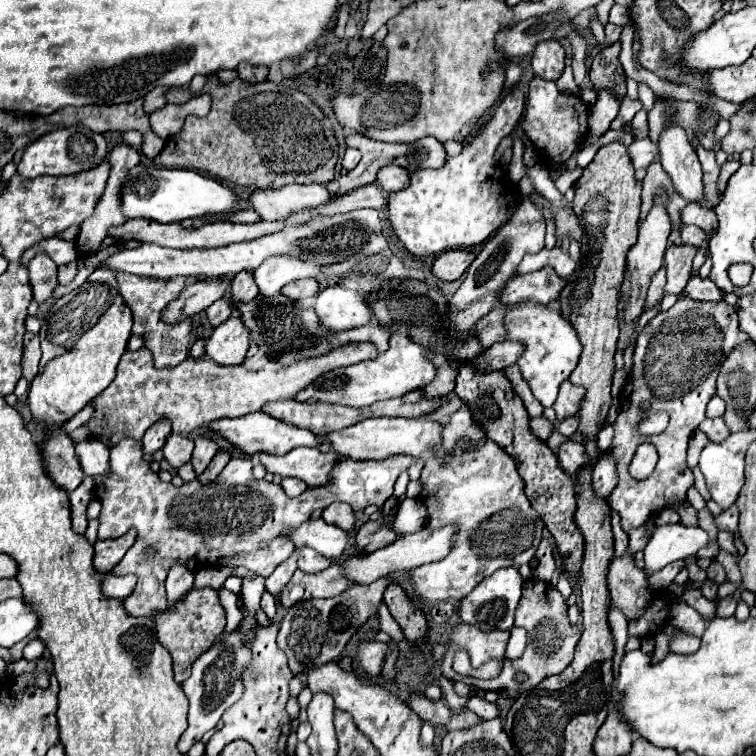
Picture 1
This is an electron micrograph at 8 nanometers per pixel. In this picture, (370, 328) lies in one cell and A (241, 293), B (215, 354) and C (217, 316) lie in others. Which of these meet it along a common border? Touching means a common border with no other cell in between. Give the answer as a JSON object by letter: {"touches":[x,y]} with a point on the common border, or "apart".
{"A":{"touches":[242,301]},"B":{"touches":[243,324]},"C":{"touches":[230,304]}}

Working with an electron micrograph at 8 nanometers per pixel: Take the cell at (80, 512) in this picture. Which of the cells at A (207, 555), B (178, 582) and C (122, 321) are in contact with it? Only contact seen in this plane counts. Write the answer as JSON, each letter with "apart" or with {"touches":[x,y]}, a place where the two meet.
{"A":{"touches":[94,487]},"B":"apart","C":{"touches":[78,485]}}

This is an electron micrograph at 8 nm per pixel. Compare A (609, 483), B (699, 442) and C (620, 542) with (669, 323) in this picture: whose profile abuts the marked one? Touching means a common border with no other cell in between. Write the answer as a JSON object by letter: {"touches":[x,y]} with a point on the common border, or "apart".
{"A":{"touches":[616,471]},"B":{"touches":[686,451]},"C":{"touches":[620,519]}}

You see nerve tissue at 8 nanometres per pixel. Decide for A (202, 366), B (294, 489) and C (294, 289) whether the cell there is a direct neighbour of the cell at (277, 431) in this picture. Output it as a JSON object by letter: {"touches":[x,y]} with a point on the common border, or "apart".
{"A":{"touches":[233,417]},"B":"apart","C":"apart"}

